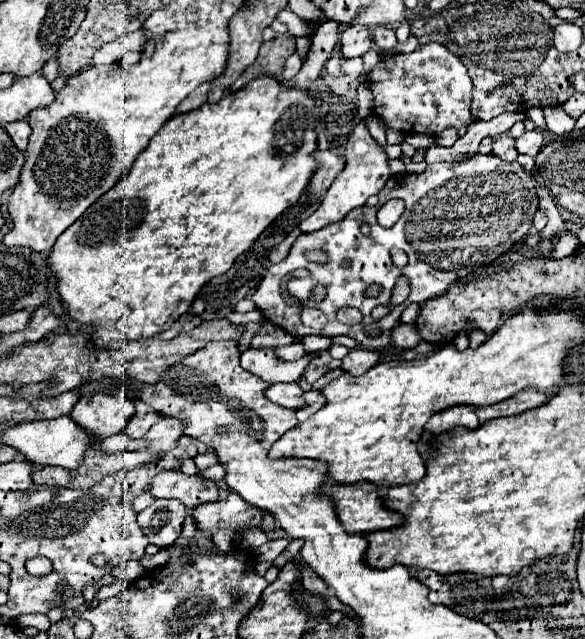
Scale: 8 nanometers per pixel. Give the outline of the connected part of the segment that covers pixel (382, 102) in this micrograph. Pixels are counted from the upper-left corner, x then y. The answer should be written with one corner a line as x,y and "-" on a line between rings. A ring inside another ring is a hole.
437,42
421,44
411,54
383,58
371,72
367,72
367,84
373,92
373,110
387,128
407,134
439,136
447,128
469,128
475,122
471,116
473,84
467,68
455,54

